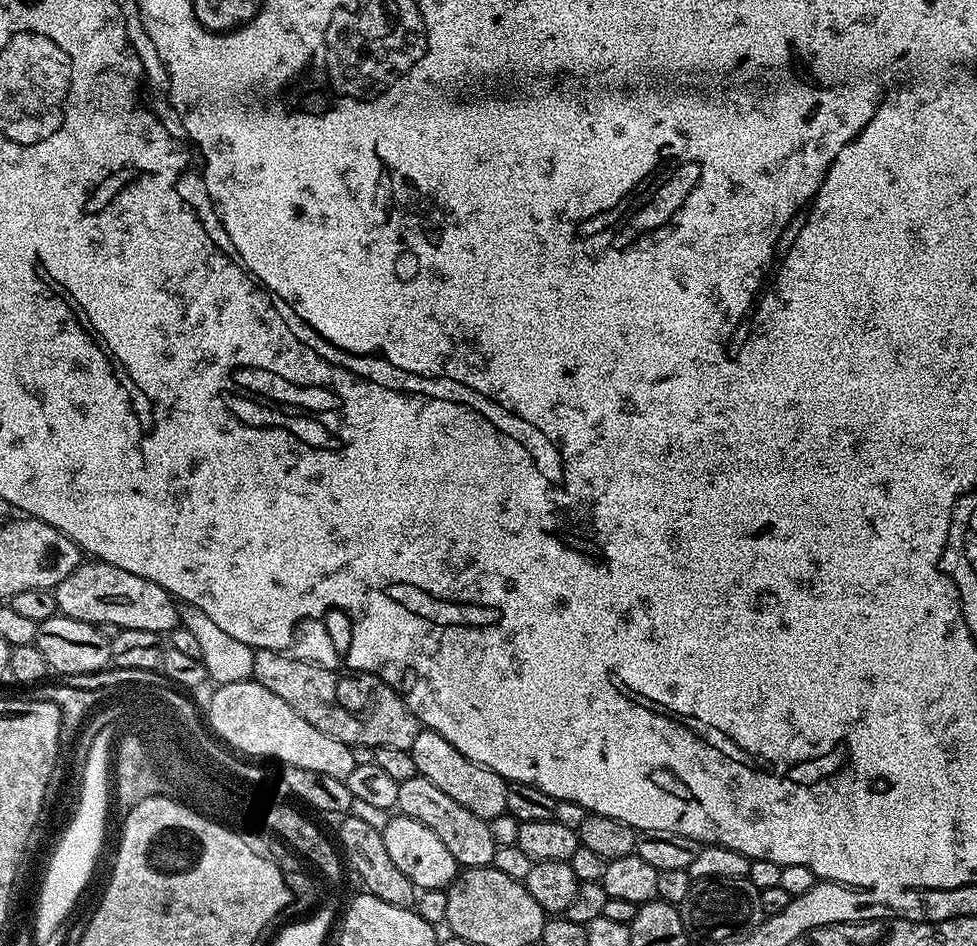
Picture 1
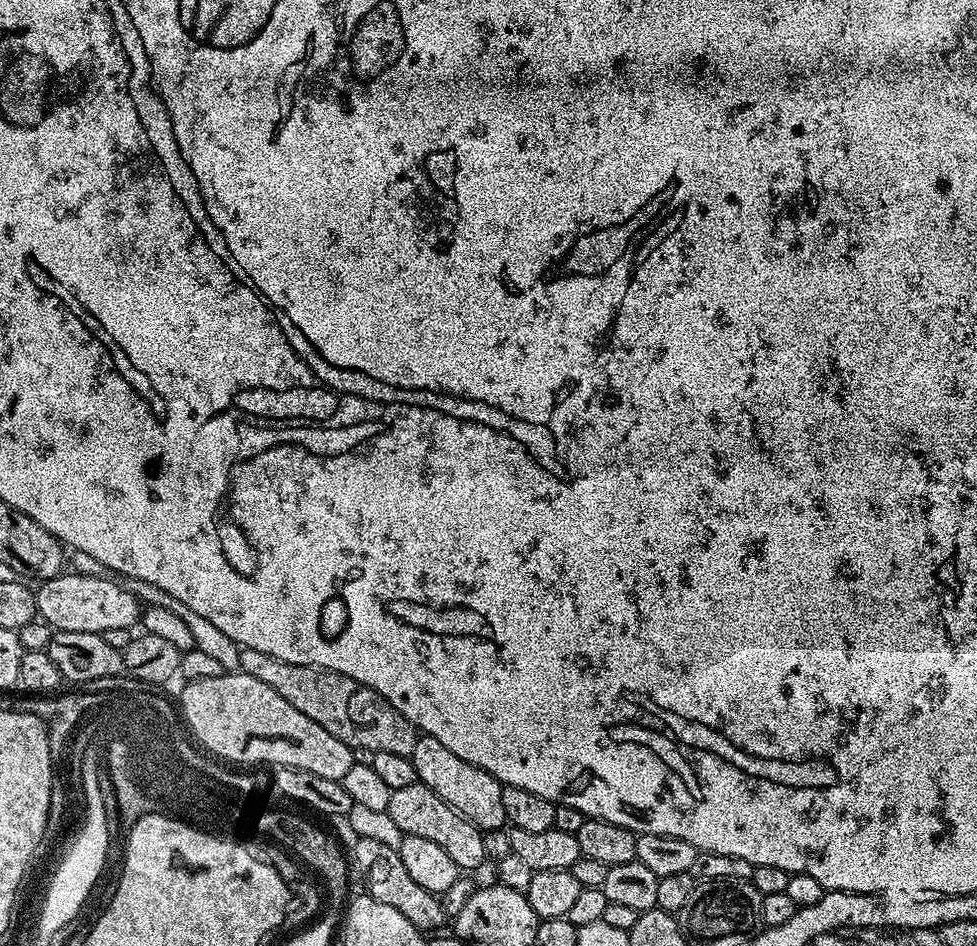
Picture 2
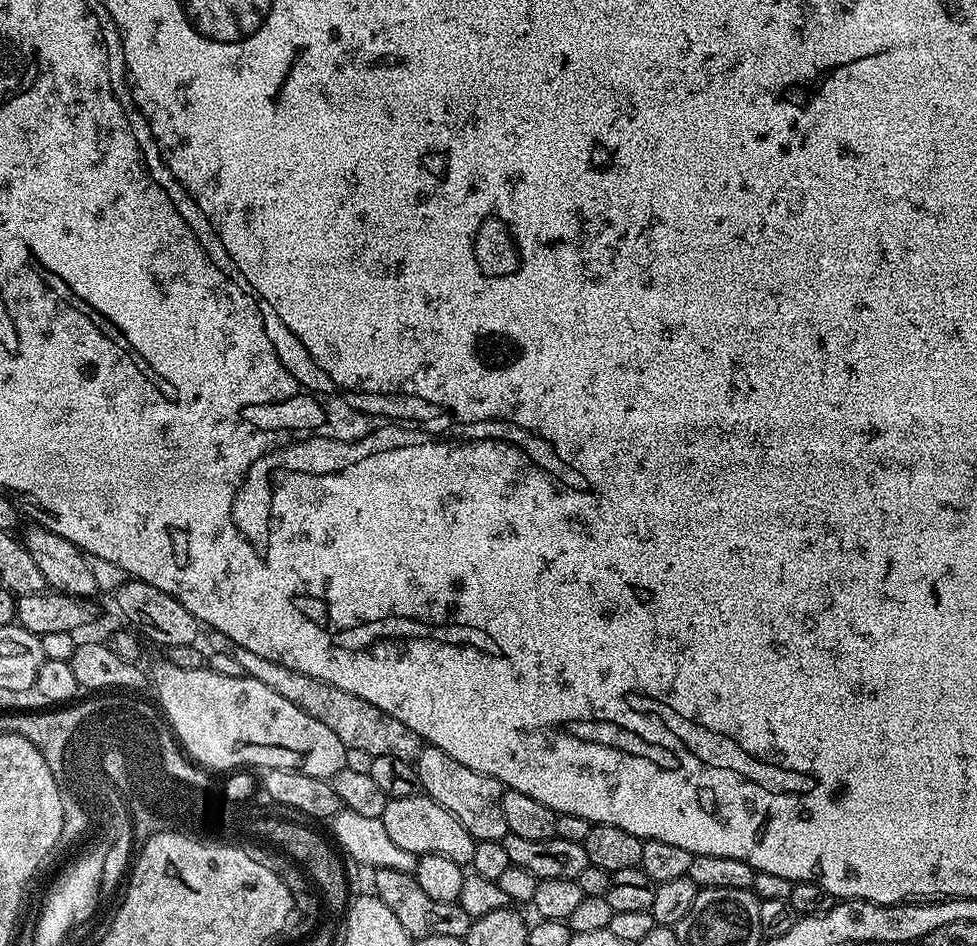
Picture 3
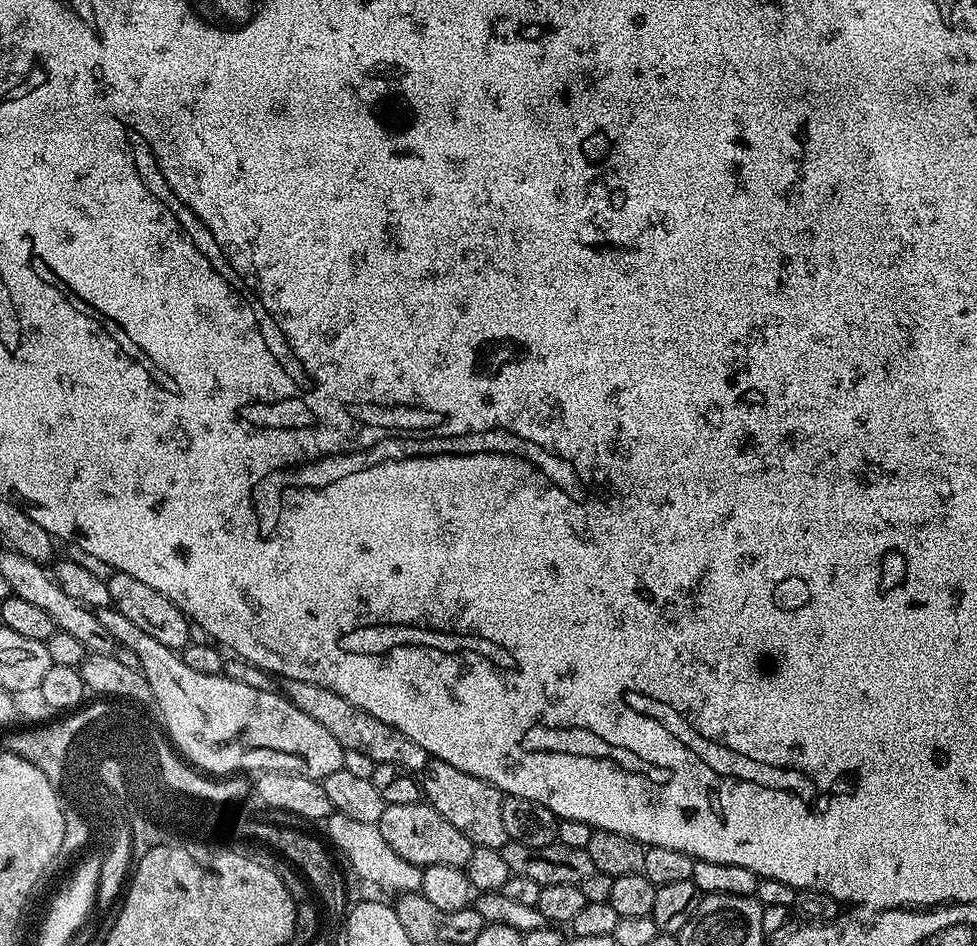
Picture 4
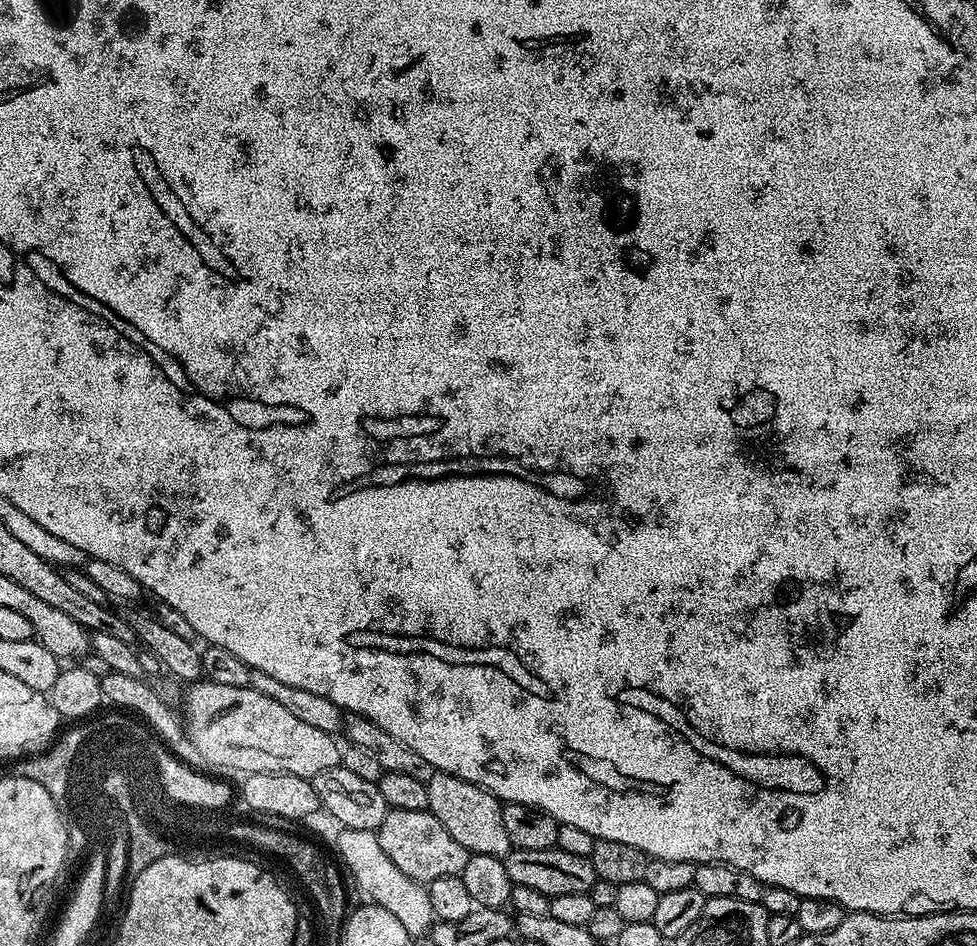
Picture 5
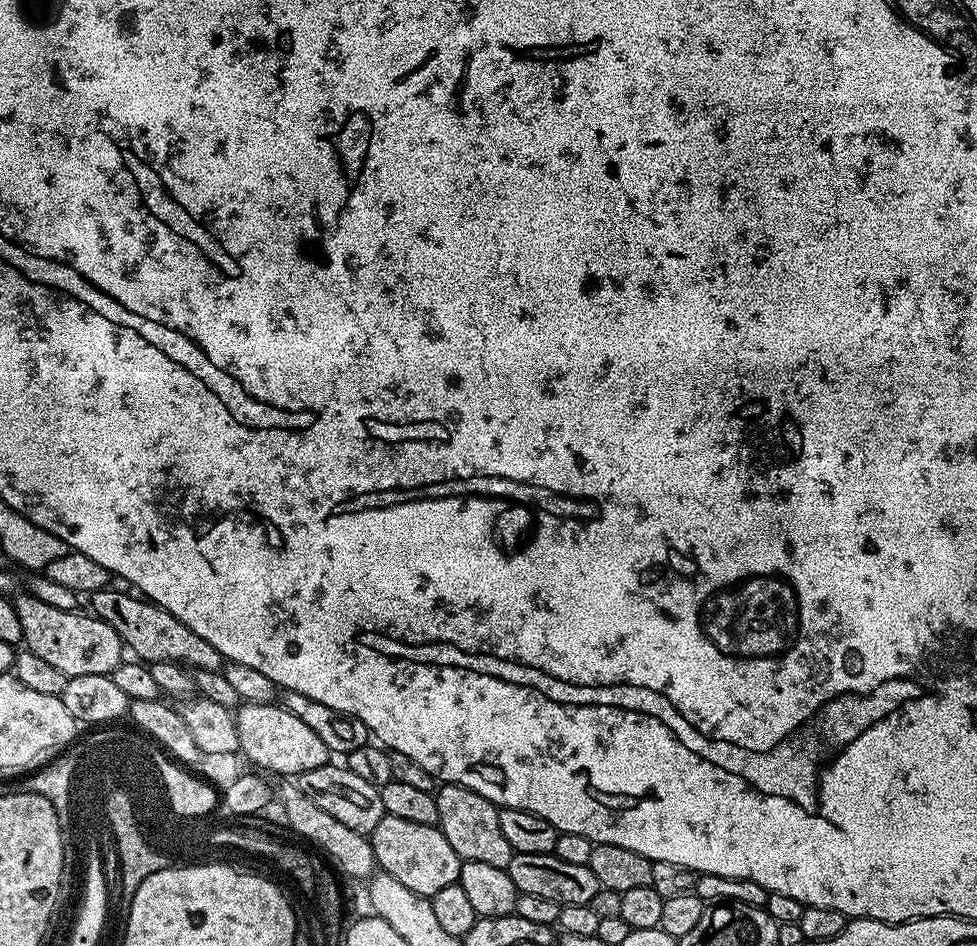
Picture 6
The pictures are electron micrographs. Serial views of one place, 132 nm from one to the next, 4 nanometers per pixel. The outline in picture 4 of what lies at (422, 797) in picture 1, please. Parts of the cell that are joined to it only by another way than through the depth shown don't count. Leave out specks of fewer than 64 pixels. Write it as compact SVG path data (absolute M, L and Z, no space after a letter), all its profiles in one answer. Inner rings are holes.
M427 802L410 806L384 805L382 818L379 822L382 838L395 850L400 857L406 858L419 868L430 866L454 866L464 868L470 862L470 854L474 845L462 830L457 830L452 823L446 822L438 810L434 810Z

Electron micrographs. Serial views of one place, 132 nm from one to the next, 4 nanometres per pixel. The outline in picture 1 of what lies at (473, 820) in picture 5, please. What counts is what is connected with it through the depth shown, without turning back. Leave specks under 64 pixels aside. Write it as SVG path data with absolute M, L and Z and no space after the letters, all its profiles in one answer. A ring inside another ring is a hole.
M421 727L418 738L414 738L411 753L417 776L426 778L426 782L434 782L434 786L438 786L438 790L443 790L449 798L454 798L454 802L466 806L466 810L470 810L470 814L478 814L478 818L489 821L508 811L506 790L509 781L504 780L502 774L498 774L494 770L466 758L466 754L454 750L454 746L450 746L450 742L446 742L446 738L442 738L442 734Z

